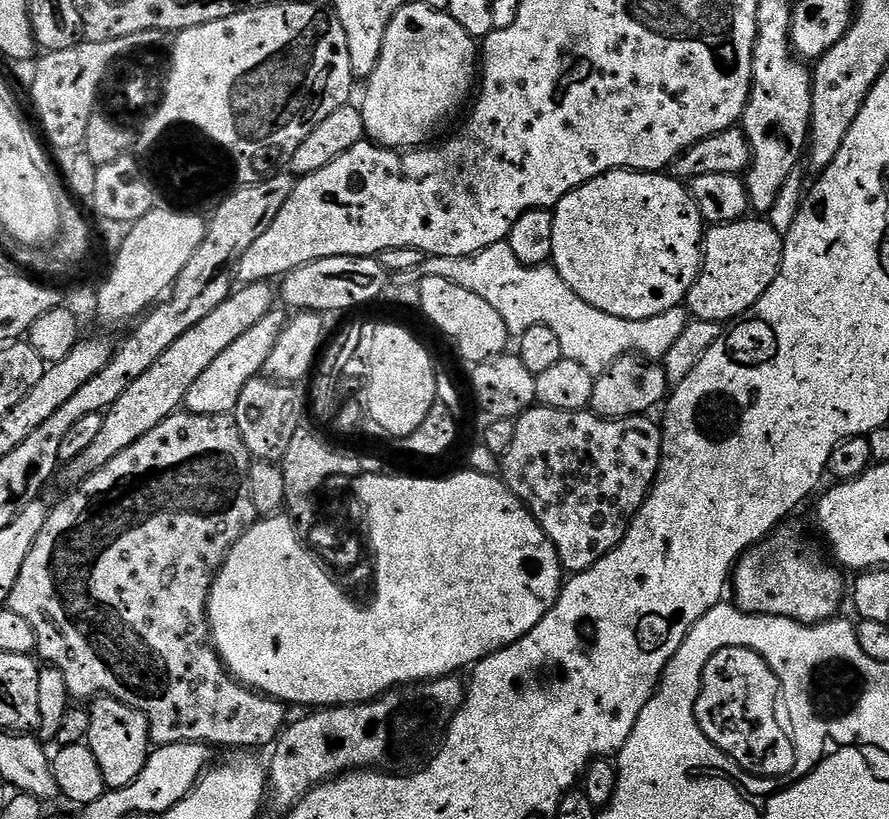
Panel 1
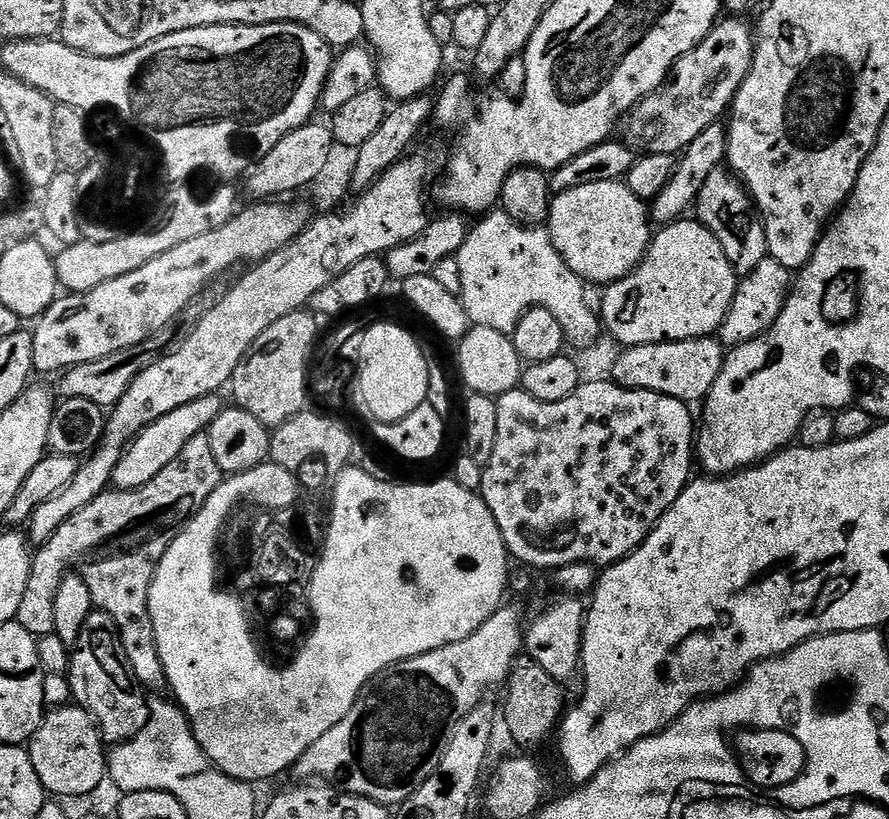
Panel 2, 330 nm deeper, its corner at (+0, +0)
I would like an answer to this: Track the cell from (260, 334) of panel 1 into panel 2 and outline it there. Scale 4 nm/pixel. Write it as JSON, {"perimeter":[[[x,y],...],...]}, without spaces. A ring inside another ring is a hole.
{"perimeter":[[[219,395],[194,398],[194,402],[186,402],[186,406],[178,406],[170,410],[170,414],[162,414],[162,418],[147,424],[128,445],[122,458],[118,458],[118,466],[114,466],[112,484],[119,490],[132,490],[138,486],[146,486],[150,478],[162,474],[162,470],[166,470],[166,466],[170,466],[170,462],[174,462],[178,454],[182,454],[190,438],[207,433],[214,418],[218,418],[218,414],[226,406],[225,401],[220,399]]]}

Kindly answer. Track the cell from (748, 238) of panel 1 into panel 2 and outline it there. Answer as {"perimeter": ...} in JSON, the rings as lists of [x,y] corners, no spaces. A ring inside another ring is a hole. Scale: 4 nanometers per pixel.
{"perimeter":[[[681,218],[673,224],[663,225],[653,235],[648,253],[632,273],[603,289],[604,301],[598,304],[598,315],[607,335],[624,348],[697,340],[719,333],[731,303],[734,302],[737,285],[738,273],[734,270],[730,258],[726,258],[722,242],[718,242],[712,231],[699,220]]]}

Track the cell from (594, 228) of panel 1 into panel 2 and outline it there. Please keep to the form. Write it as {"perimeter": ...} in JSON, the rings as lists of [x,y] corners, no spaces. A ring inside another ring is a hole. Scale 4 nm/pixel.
{"perimeter":[[[618,180],[590,182],[590,186],[574,186],[574,190],[555,193],[546,227],[552,245],[556,247],[558,254],[562,254],[566,266],[570,266],[570,270],[574,270],[574,274],[578,274],[589,285],[600,284],[599,286],[613,284],[615,280],[626,278],[632,273],[648,253],[648,246],[654,235],[649,205],[640,200],[638,194],[628,188],[627,183]]]}

